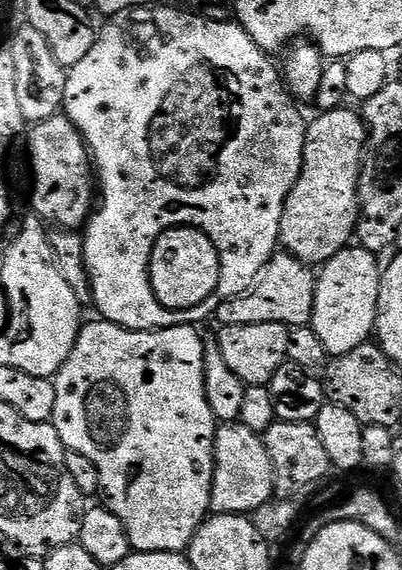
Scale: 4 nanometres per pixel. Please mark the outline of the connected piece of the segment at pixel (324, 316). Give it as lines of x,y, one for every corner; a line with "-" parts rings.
354,244
332,256
332,260
325,262
317,271
314,311
310,317
310,325
314,327
316,336
320,336
331,358
339,358
344,356
344,352
352,352
352,348
360,348
360,344
371,341
375,333
378,293
382,279
378,261
370,251

